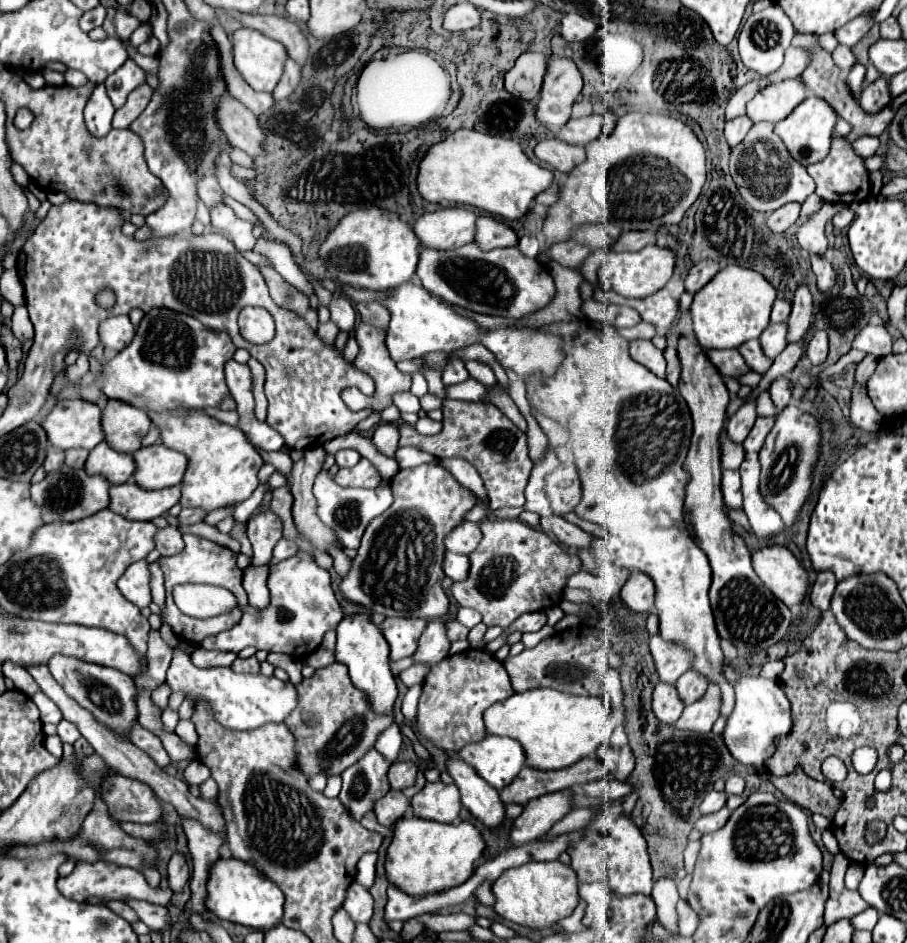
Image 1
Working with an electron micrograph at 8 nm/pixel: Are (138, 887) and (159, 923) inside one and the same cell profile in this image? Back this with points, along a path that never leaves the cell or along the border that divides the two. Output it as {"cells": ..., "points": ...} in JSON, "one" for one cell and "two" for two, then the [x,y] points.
{"cells":"two","points":[[122,900],[125,900],[126,898],[138,899],[141,901],[147,901],[147,903],[152,903],[153,905],[168,907]]}

